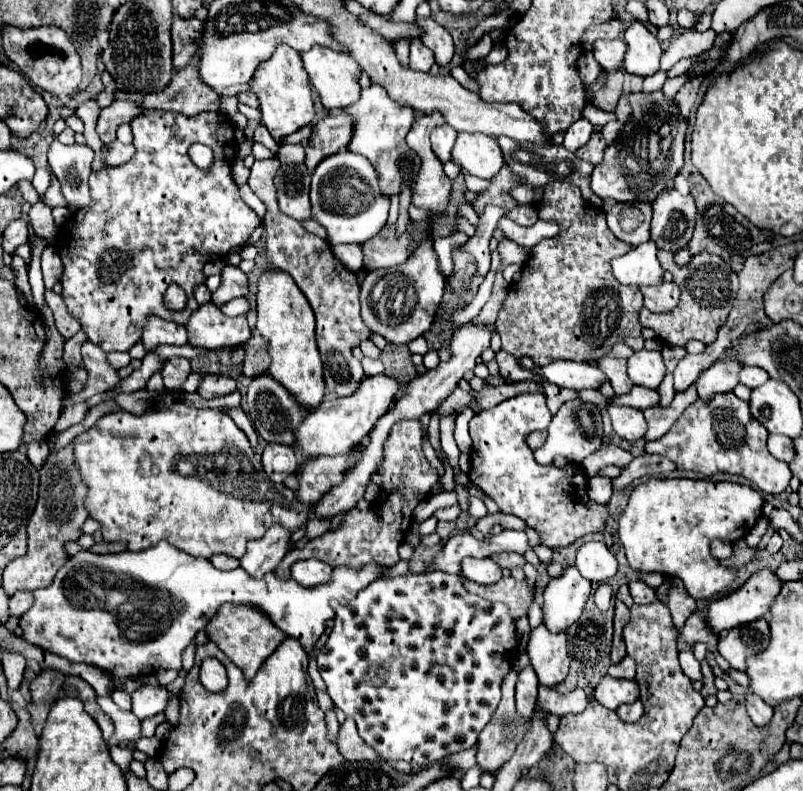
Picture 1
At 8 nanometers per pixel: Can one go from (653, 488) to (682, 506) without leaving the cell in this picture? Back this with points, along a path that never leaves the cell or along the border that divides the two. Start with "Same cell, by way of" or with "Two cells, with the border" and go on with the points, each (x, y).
Same cell, by way of (669, 491)

